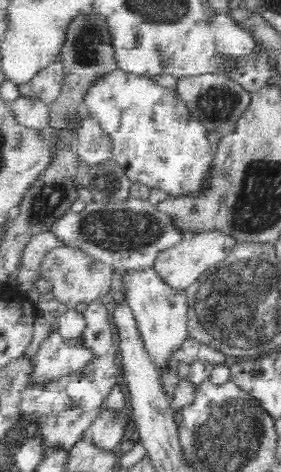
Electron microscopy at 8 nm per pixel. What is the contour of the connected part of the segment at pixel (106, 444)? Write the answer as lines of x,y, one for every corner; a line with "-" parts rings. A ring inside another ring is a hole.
104,409
99,419
90,427
88,442
103,453
117,451
126,421
127,413
114,415

